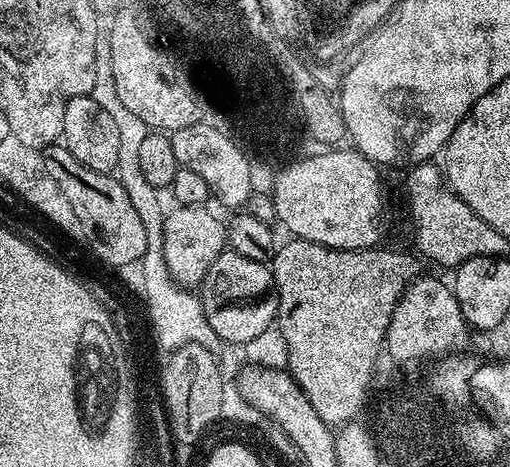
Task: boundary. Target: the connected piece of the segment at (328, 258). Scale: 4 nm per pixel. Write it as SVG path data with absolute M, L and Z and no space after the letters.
M294 237L286 240L288 243L278 248L275 258L270 260L269 266L271 272L275 275L275 289L279 296L279 304L282 306L283 331L286 332L287 342L291 349L291 368L289 374L295 379L295 383L305 393L307 400L313 405L315 414L322 417L324 423L328 425L347 425L363 411L363 406L368 406L369 396L372 394L374 381L374 366L381 361L381 356L385 351L387 342L387 330L389 321L393 317L394 309L398 305L395 301L396 295L408 294L409 288L416 279L420 278L419 271L420 260L416 258L410 250L407 251L383 251L382 246L367 247L364 251L338 251L325 245L317 245L313 241L305 241Z

